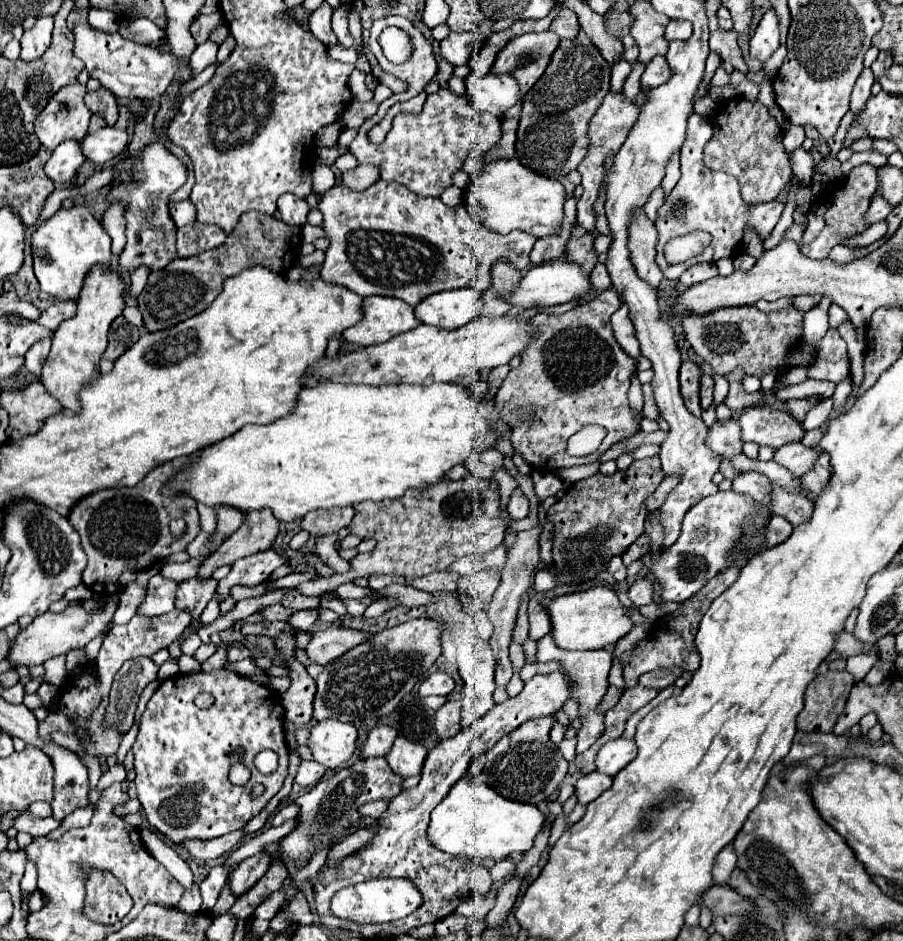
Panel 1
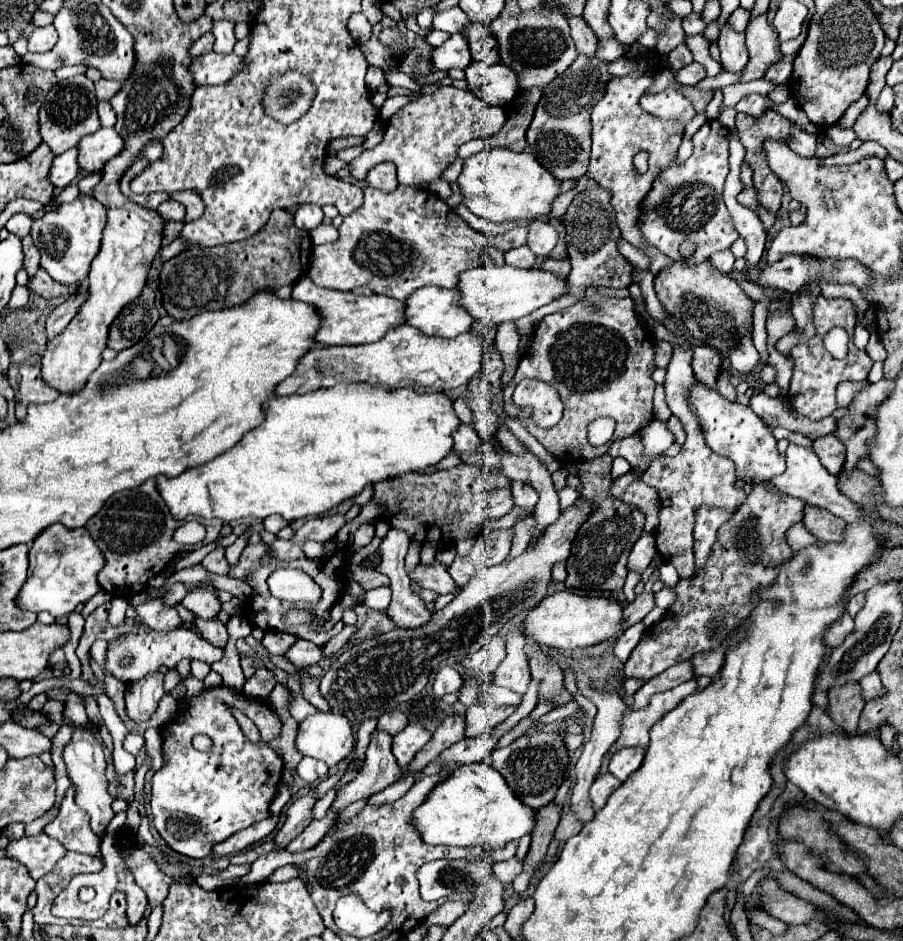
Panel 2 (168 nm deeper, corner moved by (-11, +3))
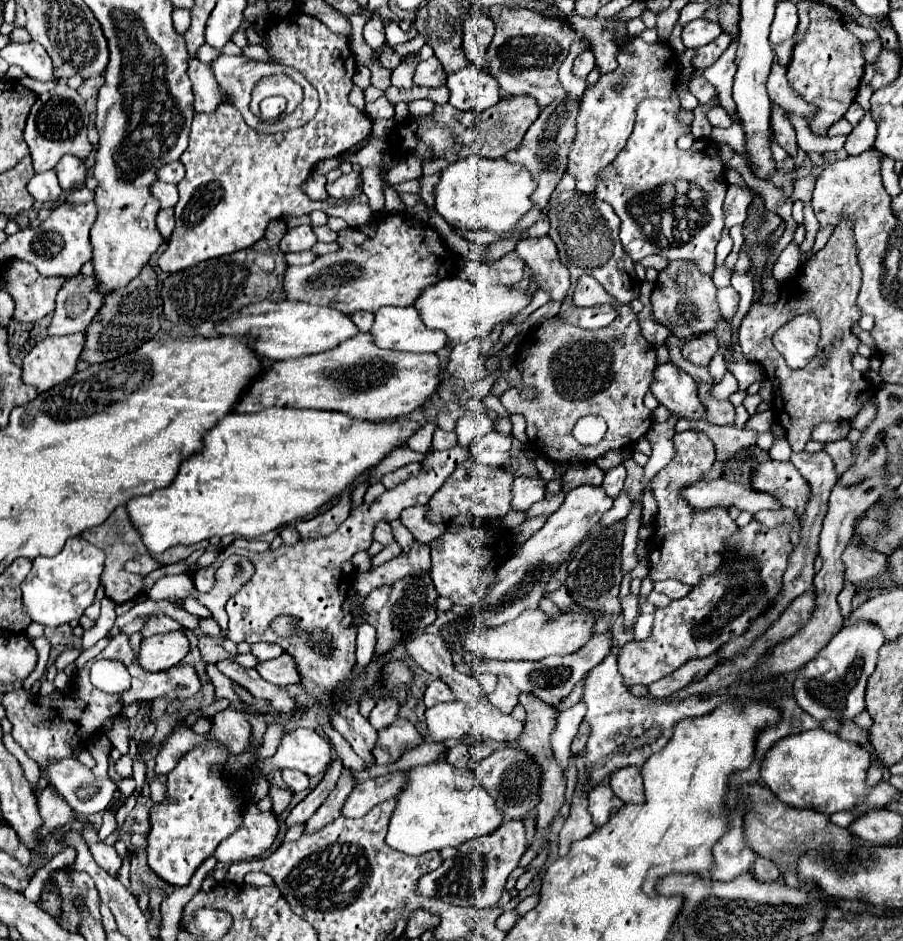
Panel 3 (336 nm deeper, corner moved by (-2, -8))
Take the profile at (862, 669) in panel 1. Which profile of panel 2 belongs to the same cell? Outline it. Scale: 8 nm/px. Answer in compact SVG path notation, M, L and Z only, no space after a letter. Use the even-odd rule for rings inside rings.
M874 670L872 674L868 674L866 678L862 678L862 680L860 680L860 686L862 686L862 696L864 696L864 700L870 700L870 698L880 696L880 694L884 692L882 682L880 682L880 676L878 676L876 670Z

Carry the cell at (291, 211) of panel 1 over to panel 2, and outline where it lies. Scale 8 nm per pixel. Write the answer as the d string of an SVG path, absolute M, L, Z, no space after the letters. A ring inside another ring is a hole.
M302 204L302 206L296 210L296 214L294 214L294 222L296 222L296 226L302 228L302 230L312 230L312 228L316 228L316 226L322 222L322 218L324 218L324 212L322 212L322 208L316 206L316 204Z

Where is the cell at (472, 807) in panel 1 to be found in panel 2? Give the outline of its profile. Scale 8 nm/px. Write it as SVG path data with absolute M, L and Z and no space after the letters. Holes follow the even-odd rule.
M474 762L458 766L448 780L440 782L424 806L416 808L414 822L430 846L484 846L486 850L496 850L532 834L536 810L522 804L492 766Z

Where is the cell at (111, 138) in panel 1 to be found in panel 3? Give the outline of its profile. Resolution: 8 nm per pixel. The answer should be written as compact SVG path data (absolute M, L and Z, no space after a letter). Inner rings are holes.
M63 155L61 161L57 163L55 171L57 171L57 179L59 179L59 185L63 191L73 191L73 189L79 189L85 185L87 167L77 157Z

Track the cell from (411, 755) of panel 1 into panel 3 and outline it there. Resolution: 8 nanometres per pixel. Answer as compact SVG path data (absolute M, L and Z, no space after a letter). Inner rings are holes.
M397 717L389 727L377 731L377 743L373 747L375 763L387 765L397 761L403 753L407 753L407 745L415 745L419 741L419 731L415 725L403 717Z

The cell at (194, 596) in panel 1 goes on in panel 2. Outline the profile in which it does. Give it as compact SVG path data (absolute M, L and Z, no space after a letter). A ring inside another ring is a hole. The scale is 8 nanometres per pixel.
M194 616L194 622L196 622L198 630L202 632L202 638L204 638L204 640L208 640L210 644L220 646L220 648L226 646L228 632L226 632L224 624L218 620L218 616L212 616L212 618L208 618L208 620L204 620L204 618L200 618L200 616Z

